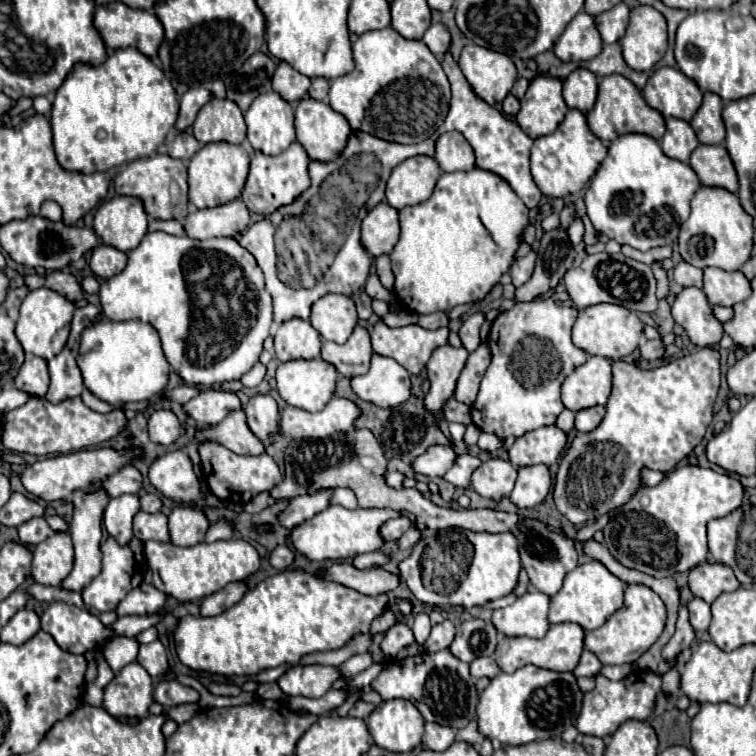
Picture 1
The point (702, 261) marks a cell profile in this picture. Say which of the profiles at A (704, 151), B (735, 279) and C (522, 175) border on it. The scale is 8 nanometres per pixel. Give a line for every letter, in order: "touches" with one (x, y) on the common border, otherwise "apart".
A: touches (719, 187)
B: touches (721, 269)
C: apart

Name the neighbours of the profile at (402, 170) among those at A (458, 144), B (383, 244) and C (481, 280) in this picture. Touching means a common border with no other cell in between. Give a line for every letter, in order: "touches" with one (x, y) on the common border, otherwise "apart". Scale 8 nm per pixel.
A: touches (437, 164)
B: touches (391, 205)
C: touches (427, 199)

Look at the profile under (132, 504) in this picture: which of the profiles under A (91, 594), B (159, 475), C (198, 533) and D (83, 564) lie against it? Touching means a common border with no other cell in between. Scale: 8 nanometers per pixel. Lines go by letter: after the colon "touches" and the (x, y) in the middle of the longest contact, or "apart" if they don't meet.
A: touches (118, 542)
B: apart
C: apart
D: touches (102, 516)

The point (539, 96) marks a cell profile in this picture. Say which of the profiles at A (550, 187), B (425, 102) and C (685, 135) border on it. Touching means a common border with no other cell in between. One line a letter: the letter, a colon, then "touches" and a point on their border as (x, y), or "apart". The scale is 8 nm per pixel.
A: touches (555, 129)
B: apart
C: apart

